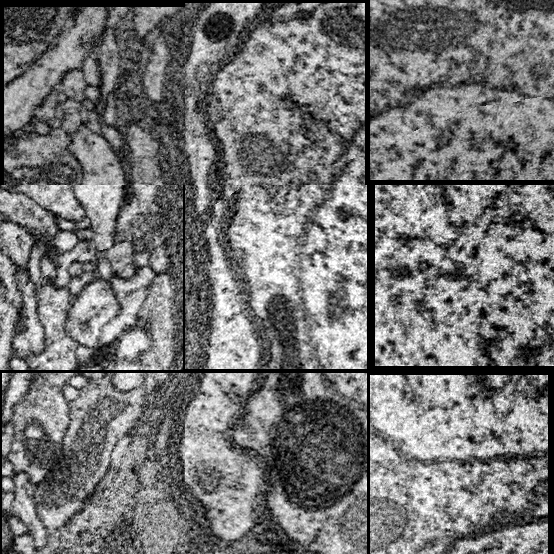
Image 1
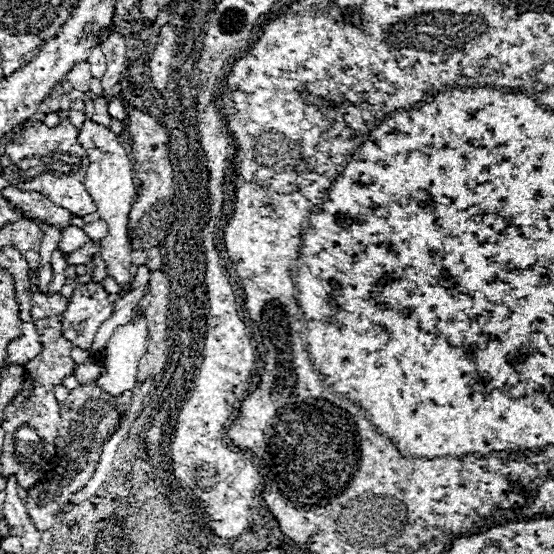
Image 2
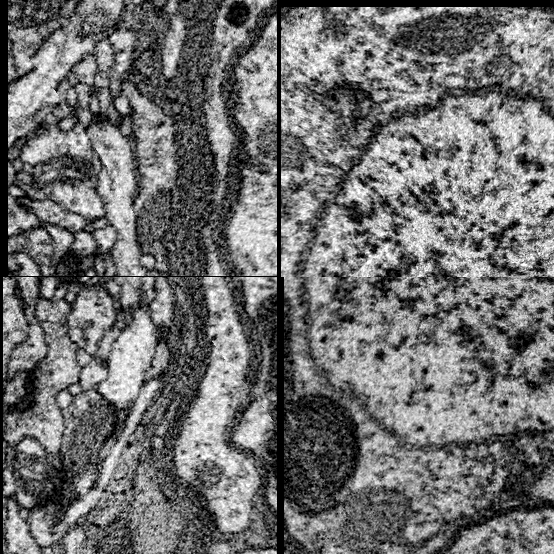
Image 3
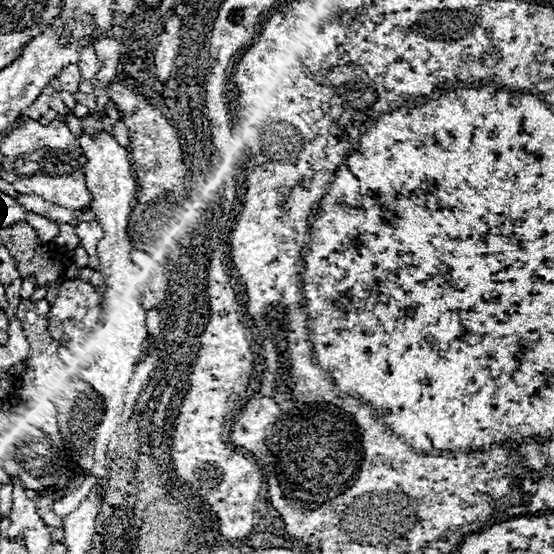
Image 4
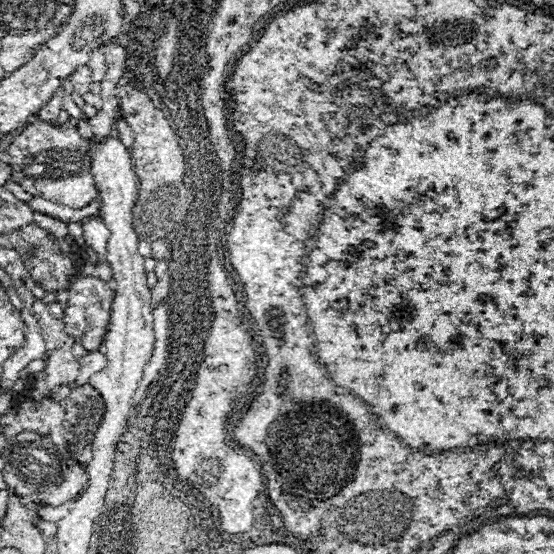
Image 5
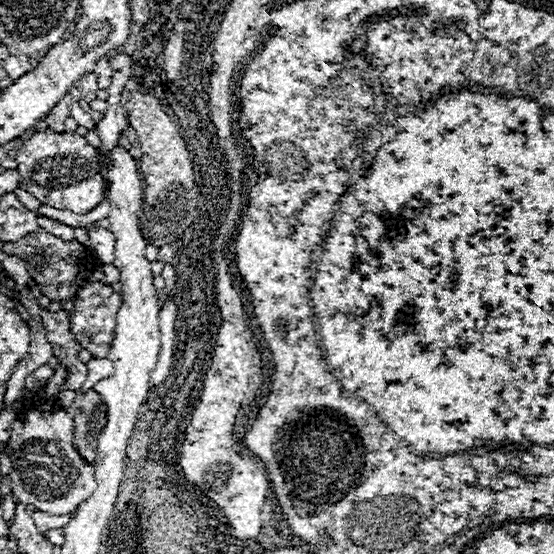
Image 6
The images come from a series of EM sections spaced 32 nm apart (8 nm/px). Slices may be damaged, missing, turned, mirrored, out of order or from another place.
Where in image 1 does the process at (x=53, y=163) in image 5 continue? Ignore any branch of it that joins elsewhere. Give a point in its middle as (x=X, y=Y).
(x=39, y=168)

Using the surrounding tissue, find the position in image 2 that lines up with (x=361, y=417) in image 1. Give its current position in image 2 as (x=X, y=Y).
(x=356, y=416)

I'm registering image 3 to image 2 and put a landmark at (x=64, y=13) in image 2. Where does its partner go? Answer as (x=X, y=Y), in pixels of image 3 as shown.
(x=70, y=5)

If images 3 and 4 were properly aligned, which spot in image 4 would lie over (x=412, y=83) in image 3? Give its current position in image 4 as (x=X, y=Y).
(x=409, y=71)

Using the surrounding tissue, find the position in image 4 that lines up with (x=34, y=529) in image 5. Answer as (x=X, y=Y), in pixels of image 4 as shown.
(x=41, y=523)

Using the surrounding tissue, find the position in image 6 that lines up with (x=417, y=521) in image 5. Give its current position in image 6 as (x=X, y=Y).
(x=423, y=527)

